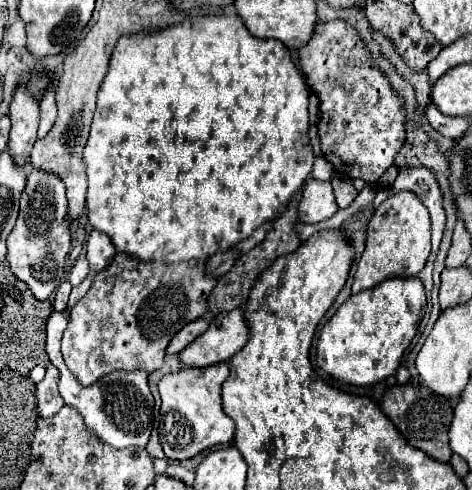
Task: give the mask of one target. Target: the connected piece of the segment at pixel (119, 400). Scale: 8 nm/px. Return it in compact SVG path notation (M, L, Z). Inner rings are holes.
M54 312L48 318L48 340L46 340L46 352L50 362L60 370L60 396L64 398L64 404L74 408L82 420L90 436L106 442L112 448L128 448L128 446L146 446L152 430L152 408L154 408L154 398L148 388L148 374L146 372L112 372L104 378L100 378L92 388L80 386L80 382L68 372L62 352L60 352L60 342L56 336L62 336L66 328L68 312Z

